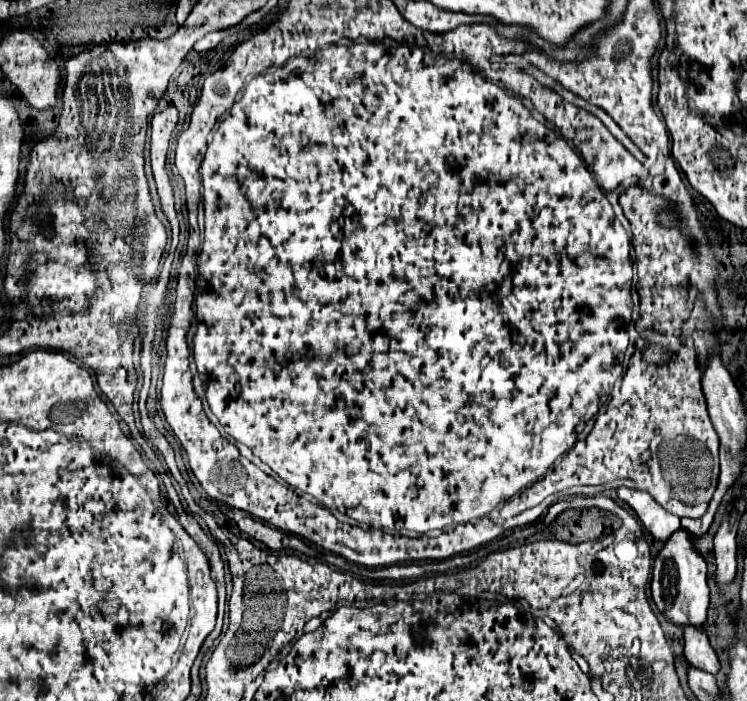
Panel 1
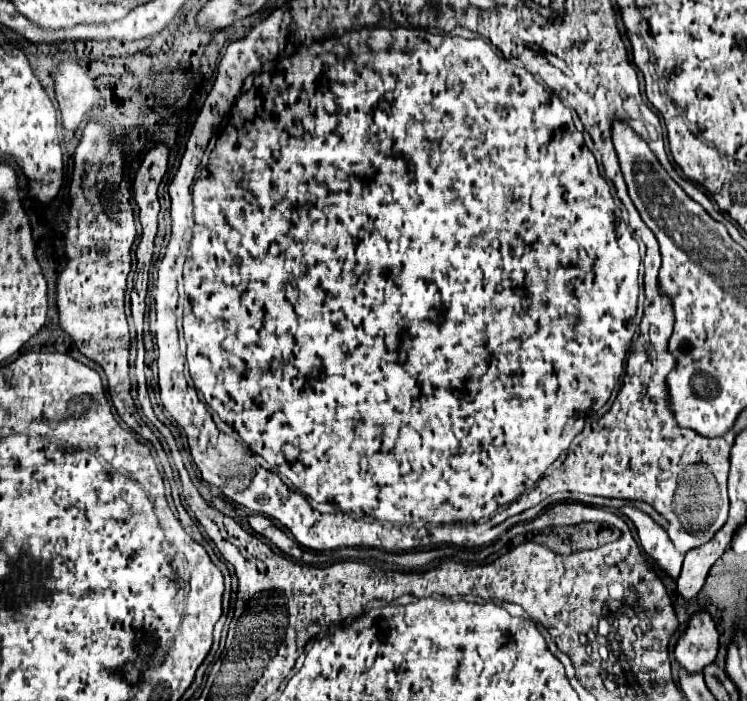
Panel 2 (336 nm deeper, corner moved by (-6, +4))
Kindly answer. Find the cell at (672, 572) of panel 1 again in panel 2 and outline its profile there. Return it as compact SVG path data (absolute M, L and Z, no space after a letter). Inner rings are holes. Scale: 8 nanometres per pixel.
M706 609L696 611L688 623L682 635L678 637L678 643L674 647L676 661L686 671L702 671L706 665L714 663L718 653L718 631L716 625Z

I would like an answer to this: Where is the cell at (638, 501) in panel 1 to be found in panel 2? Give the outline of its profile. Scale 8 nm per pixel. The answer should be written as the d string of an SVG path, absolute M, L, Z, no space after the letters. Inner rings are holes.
M624 505L620 509L626 517L632 519L636 531L638 531L638 539L642 549L646 551L646 555L650 555L652 559L656 559L656 563L672 577L676 579L680 575L680 567L684 561L684 555L680 555L680 551L676 551L676 547L672 545L668 533L644 511L632 507L632 505Z

